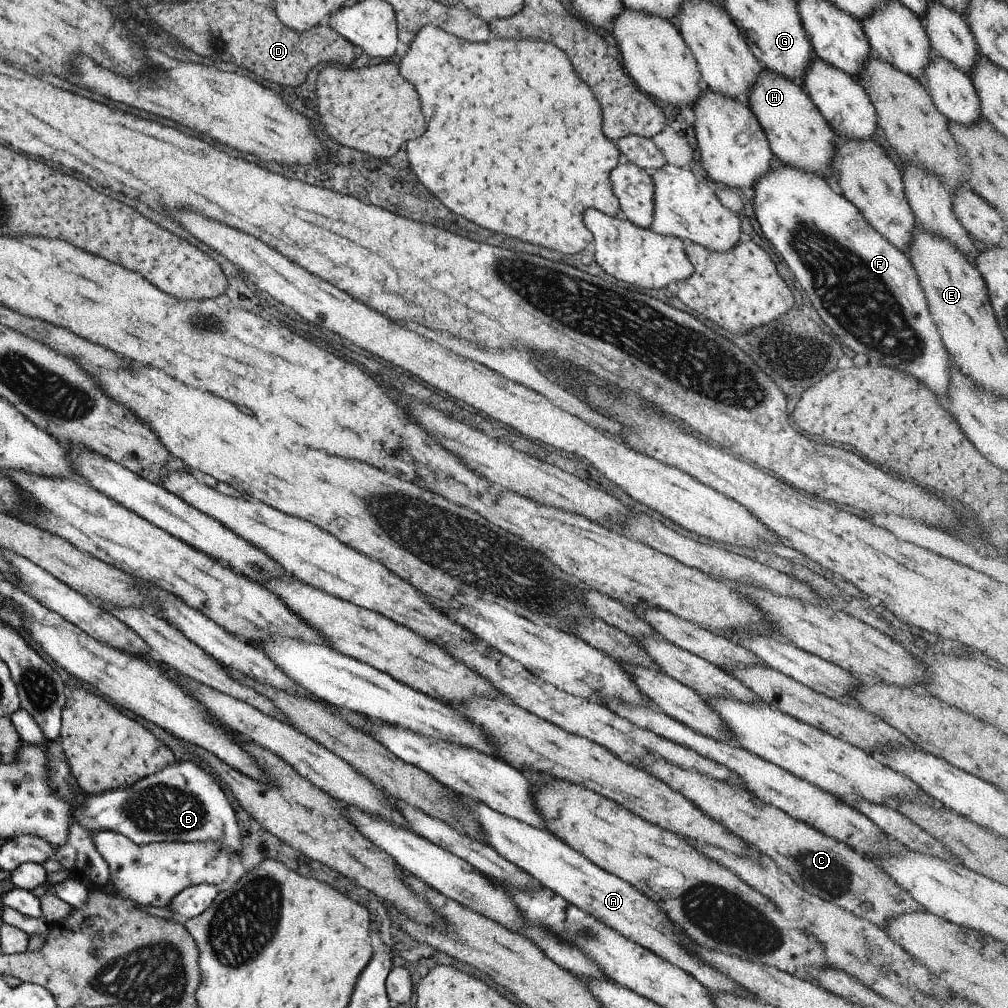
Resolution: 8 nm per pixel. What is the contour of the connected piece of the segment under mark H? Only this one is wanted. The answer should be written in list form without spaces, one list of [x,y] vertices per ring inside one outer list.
[[[763,68],[748,88],[747,105],[761,125],[777,160],[826,177],[825,164],[830,166],[836,135],[798,82]]]

